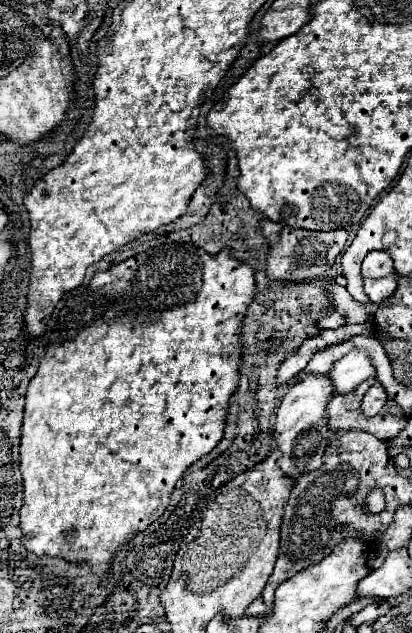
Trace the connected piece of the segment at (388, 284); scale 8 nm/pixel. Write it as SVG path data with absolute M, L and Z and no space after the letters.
M396 275L382 279L364 279L364 291L368 293L372 303L380 303L386 297L392 297L392 293L396 291Z

